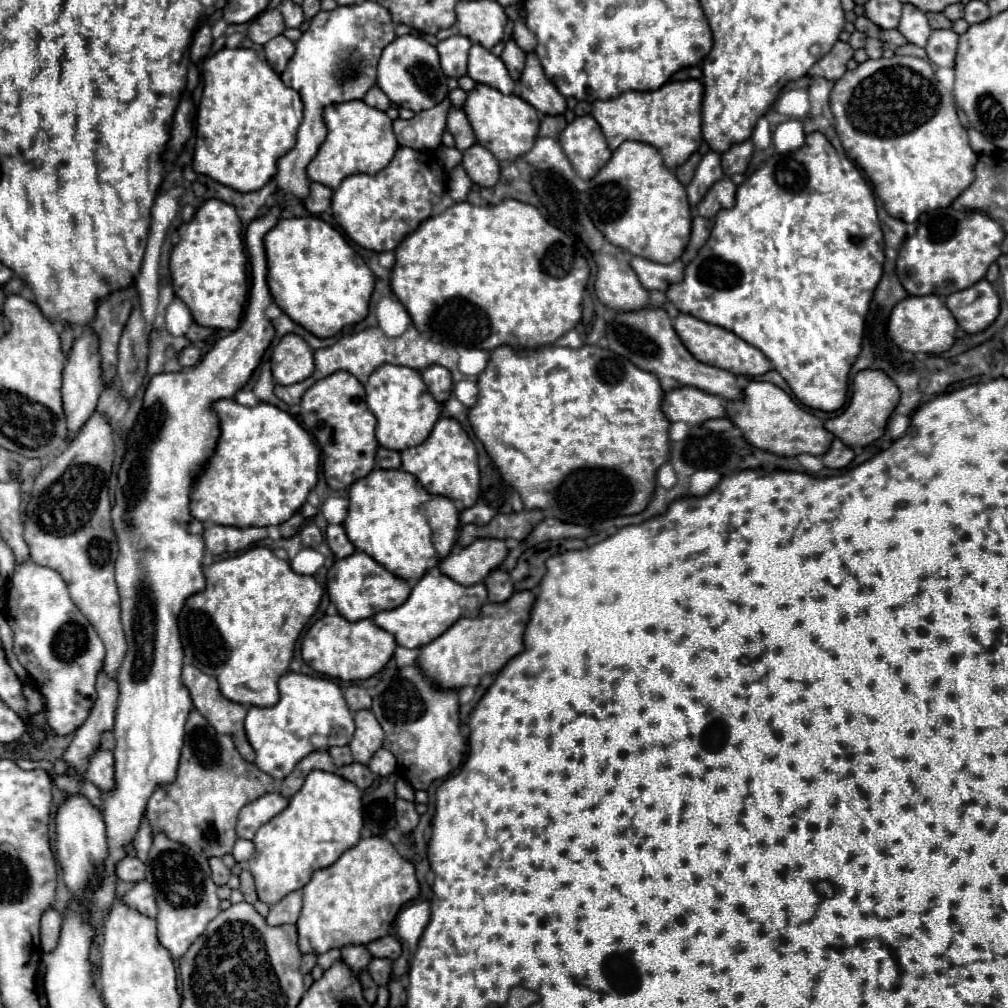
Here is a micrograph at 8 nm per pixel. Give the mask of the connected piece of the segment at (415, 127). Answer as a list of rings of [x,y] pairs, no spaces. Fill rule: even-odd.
[[[446,96],[436,108],[418,112],[410,120],[394,120],[394,134],[400,146],[414,150],[436,150],[446,130],[446,114],[450,110],[450,98]]]

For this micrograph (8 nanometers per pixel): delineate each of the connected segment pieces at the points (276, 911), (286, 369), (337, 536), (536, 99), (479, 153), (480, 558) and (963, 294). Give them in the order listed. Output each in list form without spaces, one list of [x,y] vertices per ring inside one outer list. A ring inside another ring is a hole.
[[[290,892],[284,896],[284,900],[276,902],[270,906],[270,912],[266,916],[266,922],[270,926],[280,926],[280,924],[296,924],[300,916],[300,904],[302,904],[302,892]]]
[[[286,334],[272,352],[272,374],[278,384],[296,384],[314,372],[314,350],[298,334]]]
[[[328,524],[328,530],[326,530],[326,542],[328,542],[330,550],[336,554],[336,558],[350,556],[350,554],[356,550],[354,544],[348,540],[348,536],[346,536],[342,524]]]
[[[534,52],[526,56],[526,68],[520,76],[520,96],[542,114],[564,114],[566,98],[556,92],[556,86],[546,78]]]
[[[478,142],[464,152],[462,164],[464,164],[470,180],[474,184],[478,184],[480,188],[490,188],[500,178],[500,164],[498,164],[498,160],[492,156],[492,152],[488,152]]]
[[[480,538],[470,546],[460,548],[458,552],[450,552],[440,564],[438,570],[458,584],[472,586],[482,582],[490,570],[498,568],[508,554],[504,540],[498,538]]]
[[[980,280],[974,286],[950,294],[946,308],[956,316],[958,326],[968,334],[986,330],[1000,312],[1000,298],[988,280]]]

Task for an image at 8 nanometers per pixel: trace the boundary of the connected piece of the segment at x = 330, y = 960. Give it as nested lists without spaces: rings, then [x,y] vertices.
[[[338,948],[320,954],[320,956],[318,956],[318,966],[322,966],[322,970],[328,970],[336,960],[340,960],[340,950],[338,950]]]

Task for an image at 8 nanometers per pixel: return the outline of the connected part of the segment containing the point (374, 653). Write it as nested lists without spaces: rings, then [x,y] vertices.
[[[334,614],[334,616],[322,616],[310,626],[310,630],[302,640],[302,658],[310,668],[328,678],[354,682],[354,680],[366,680],[374,676],[378,670],[382,670],[382,666],[394,654],[394,648],[396,648],[394,636],[390,632],[384,632],[382,628],[376,628],[372,618],[348,622],[344,620],[344,616]]]

